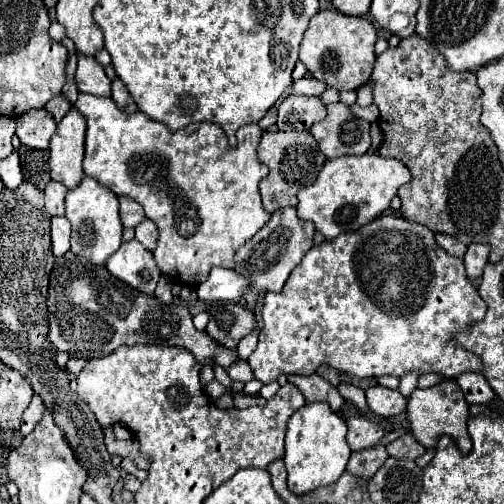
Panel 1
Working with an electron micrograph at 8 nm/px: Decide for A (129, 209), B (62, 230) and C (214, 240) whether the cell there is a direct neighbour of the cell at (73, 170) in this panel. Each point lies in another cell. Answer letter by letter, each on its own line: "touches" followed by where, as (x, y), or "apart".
A: apart
B: apart
C: touches (84, 137)

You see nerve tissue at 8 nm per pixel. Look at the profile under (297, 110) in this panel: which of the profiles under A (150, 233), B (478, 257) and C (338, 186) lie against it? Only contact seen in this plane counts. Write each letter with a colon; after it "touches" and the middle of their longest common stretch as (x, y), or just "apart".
A: apart
B: apart
C: apart

